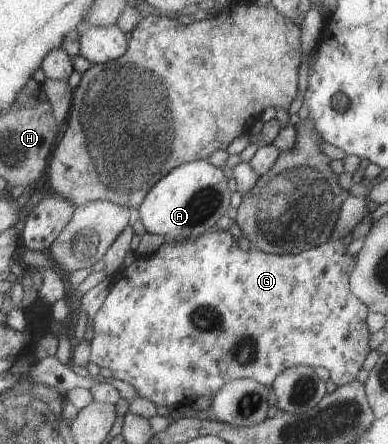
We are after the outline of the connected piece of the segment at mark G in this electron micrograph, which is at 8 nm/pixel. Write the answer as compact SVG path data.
M213 228L200 237L183 239L182 241L162 244L153 256L139 257L115 274L108 295L100 306L93 320L93 336L90 340L91 360L100 367L113 371L116 379L125 381L133 386L138 395L147 398L155 405L166 407L191 406L199 397L213 400L223 387L235 379L247 377L258 380L264 385L273 387L275 379L289 367L305 365L315 368L323 366L329 371L329 378L338 387L350 383L357 372L361 370L363 358L369 352L369 330L365 326L367 307L354 295L350 288L350 272L354 270L355 257L347 252L347 245L342 239L331 239L317 248L302 252L298 255L272 255L259 248L251 247L243 250L235 236L228 229Z

